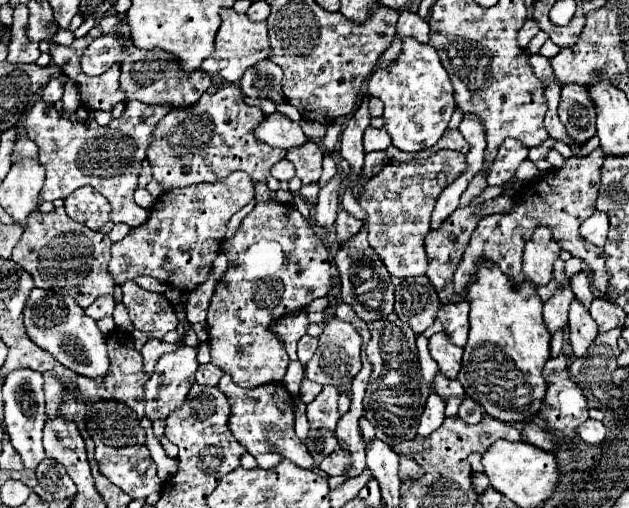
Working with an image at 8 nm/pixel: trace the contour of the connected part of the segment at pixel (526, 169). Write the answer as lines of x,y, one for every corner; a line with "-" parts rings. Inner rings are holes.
523,160
523,162
521,162
521,166
519,166
519,168
517,168
517,172
515,172
517,180
523,180
523,182
533,180
537,174
539,174
539,170
537,170
537,166
535,166
531,160

